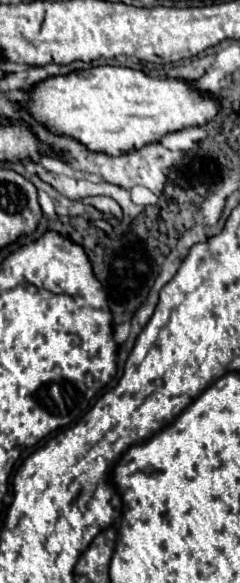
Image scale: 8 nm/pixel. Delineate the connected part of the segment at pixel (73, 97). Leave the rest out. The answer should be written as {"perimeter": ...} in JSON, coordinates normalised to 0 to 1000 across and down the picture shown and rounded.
{"perimeter":[[[400,113],[367,120],[308,120],[267,130],[200,130],[192,137],[125,151],[125,168],[83,178],[125,199],[142,199],[192,223],[325,240],[367,261],[425,261],[450,268],[500,268],[558,254],[658,244],[683,230],[842,216],[900,196],[900,175],[850,168],[783,141],[733,134],[617,134],[600,123],[508,113]]]}

